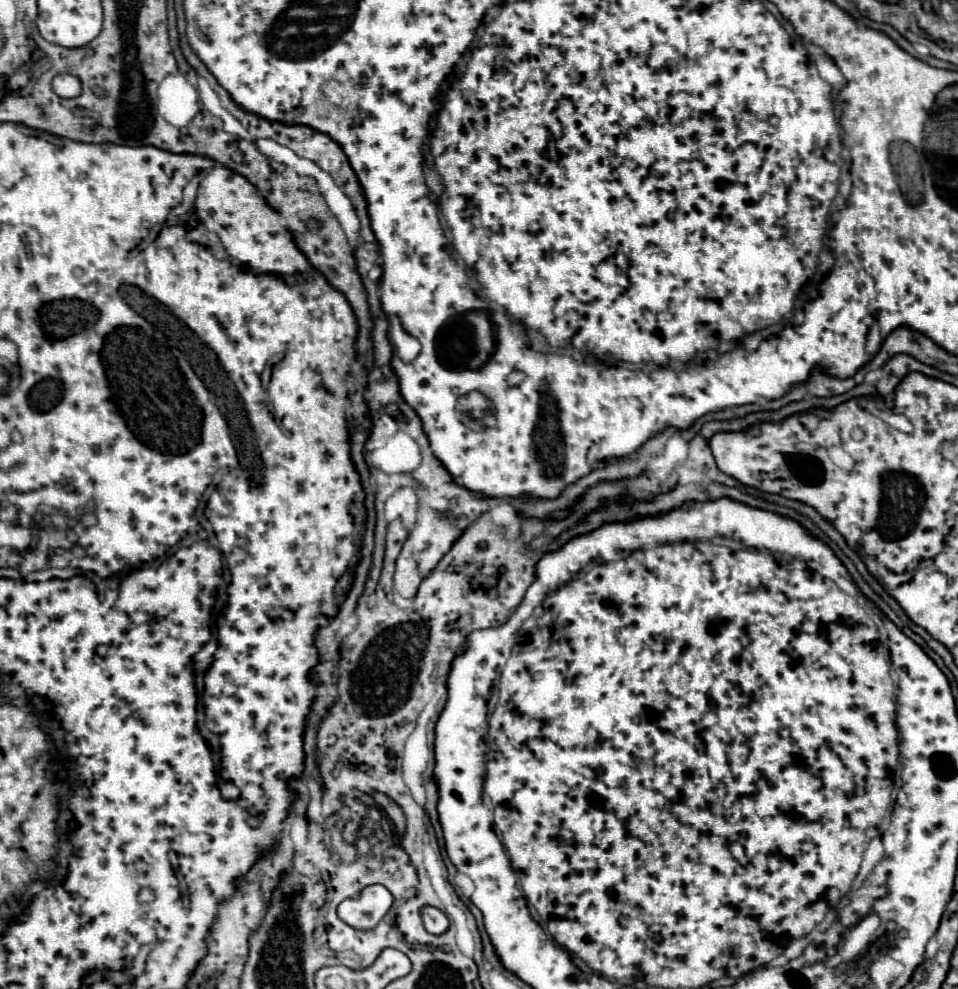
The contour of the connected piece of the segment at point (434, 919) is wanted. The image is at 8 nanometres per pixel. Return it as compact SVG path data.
M430 905L422 908L421 917L426 931L432 933L432 935L442 935L450 925L448 917L440 909L430 907Z

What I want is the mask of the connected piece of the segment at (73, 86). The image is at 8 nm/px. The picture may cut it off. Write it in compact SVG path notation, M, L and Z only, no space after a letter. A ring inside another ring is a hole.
M56 75L52 81L52 89L62 98L78 97L82 93L82 85L76 75Z

